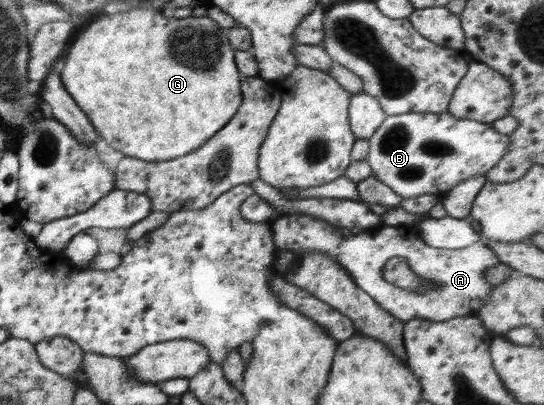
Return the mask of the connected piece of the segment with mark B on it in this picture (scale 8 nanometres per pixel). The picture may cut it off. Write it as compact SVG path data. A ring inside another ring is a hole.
M406 112L388 116L368 141L369 152L366 161L371 168L372 176L391 187L402 199L413 199L421 195L449 193L451 188L459 185L461 181L485 175L508 151L510 136L495 131L490 123L460 119L449 112Z

